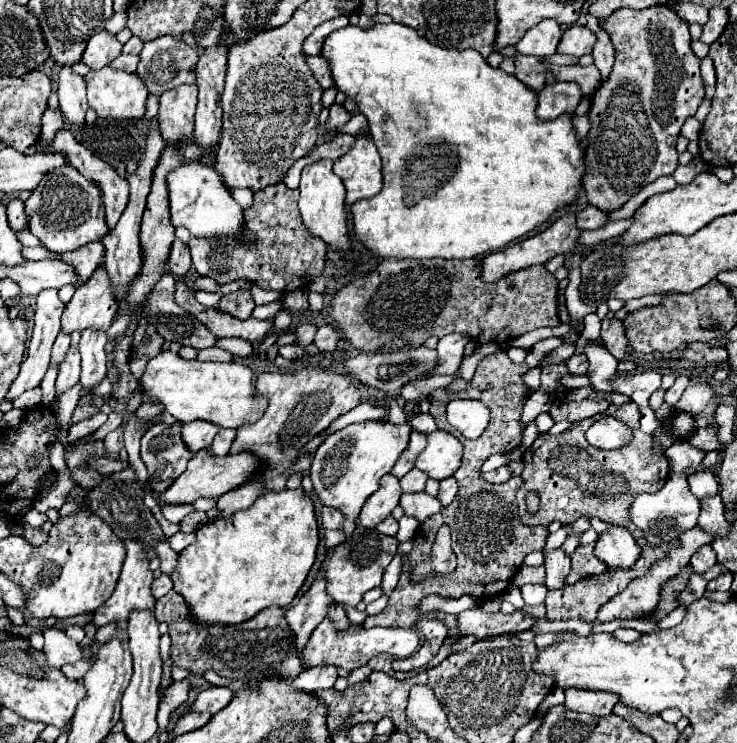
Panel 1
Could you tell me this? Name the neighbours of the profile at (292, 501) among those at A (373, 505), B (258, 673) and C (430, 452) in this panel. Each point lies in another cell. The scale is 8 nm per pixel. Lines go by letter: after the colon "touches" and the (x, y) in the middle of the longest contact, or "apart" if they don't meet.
A: apart
B: touches (218, 622)
C: apart

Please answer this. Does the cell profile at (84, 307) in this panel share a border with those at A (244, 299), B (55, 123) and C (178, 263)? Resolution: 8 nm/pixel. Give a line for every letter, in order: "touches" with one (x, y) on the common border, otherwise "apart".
A: apart
B: apart
C: apart

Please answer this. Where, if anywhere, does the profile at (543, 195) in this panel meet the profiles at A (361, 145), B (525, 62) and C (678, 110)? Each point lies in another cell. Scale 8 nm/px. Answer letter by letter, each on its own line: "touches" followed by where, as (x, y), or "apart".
A: touches (381, 172)
B: touches (524, 84)
C: touches (584, 167)

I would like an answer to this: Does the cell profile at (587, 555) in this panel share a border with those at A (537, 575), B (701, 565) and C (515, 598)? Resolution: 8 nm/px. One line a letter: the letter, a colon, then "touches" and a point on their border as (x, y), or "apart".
A: apart
B: apart
C: apart

